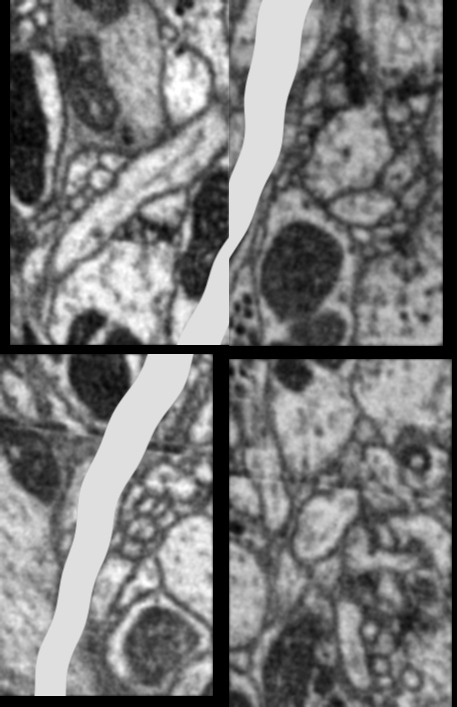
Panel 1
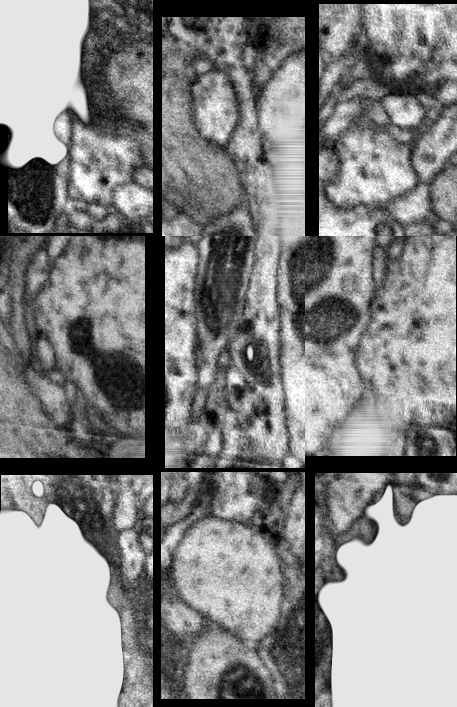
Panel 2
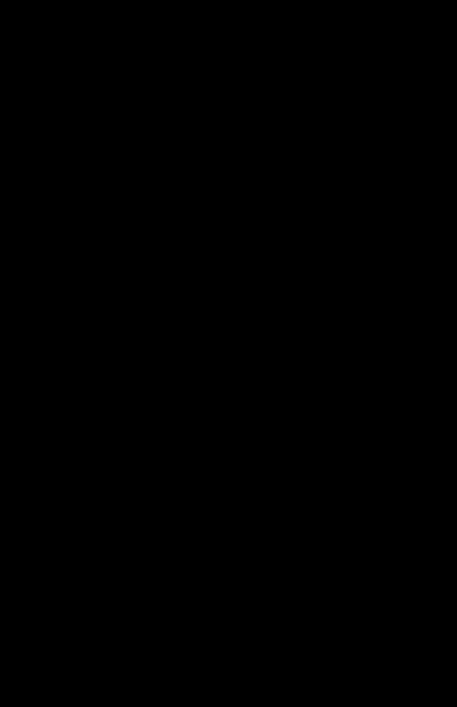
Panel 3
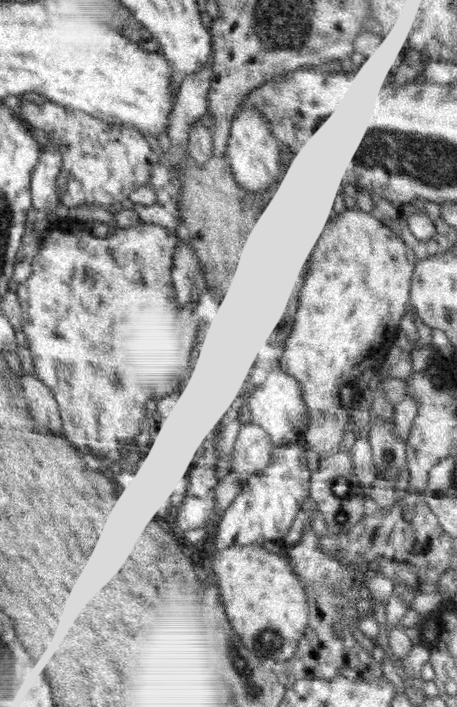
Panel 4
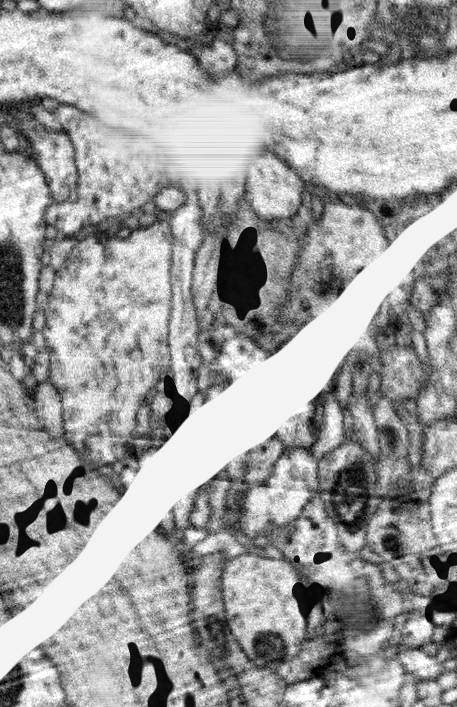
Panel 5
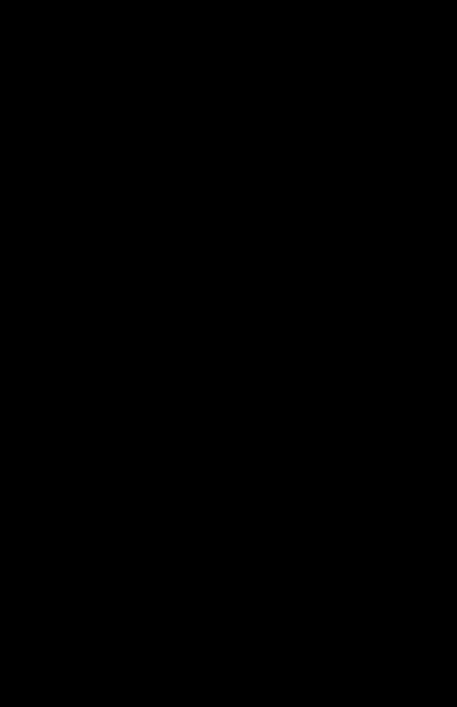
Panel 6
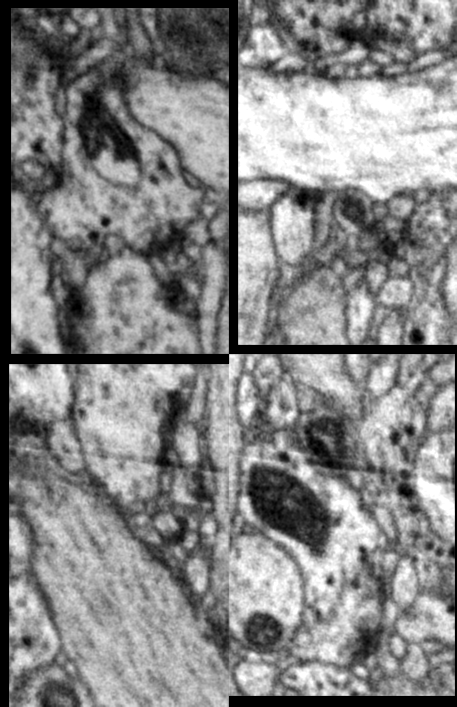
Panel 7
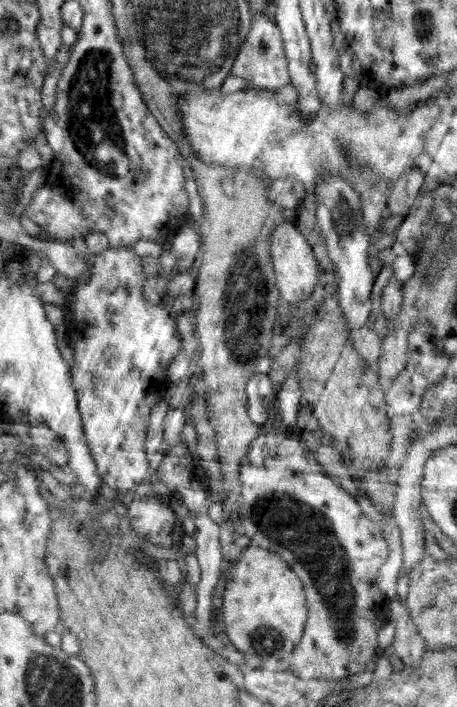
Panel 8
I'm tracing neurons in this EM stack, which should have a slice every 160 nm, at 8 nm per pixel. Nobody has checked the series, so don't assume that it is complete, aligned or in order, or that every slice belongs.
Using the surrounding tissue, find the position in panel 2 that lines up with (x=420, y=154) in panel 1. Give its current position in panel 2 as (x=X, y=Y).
(x=431, y=160)

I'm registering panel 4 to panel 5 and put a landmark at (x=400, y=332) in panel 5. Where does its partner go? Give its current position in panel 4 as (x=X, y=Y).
(x=402, y=327)

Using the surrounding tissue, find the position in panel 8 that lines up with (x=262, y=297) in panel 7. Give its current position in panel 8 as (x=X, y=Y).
(x=253, y=306)

